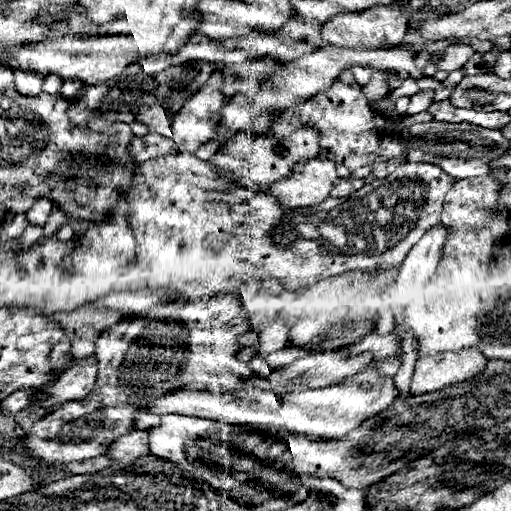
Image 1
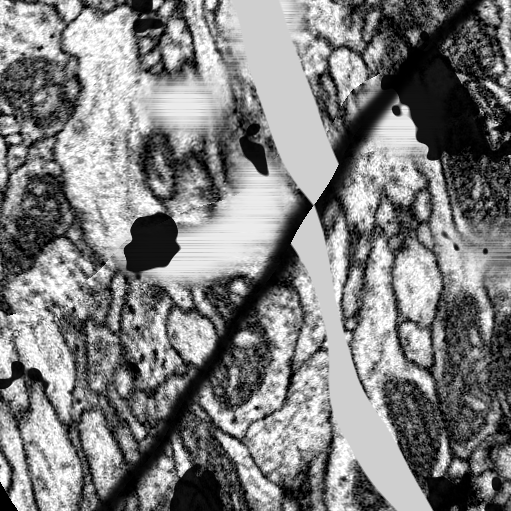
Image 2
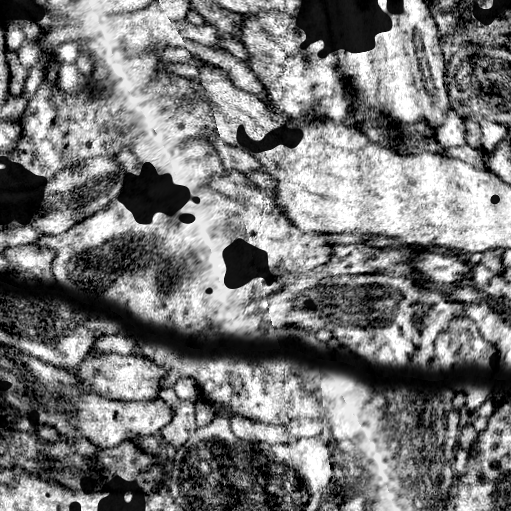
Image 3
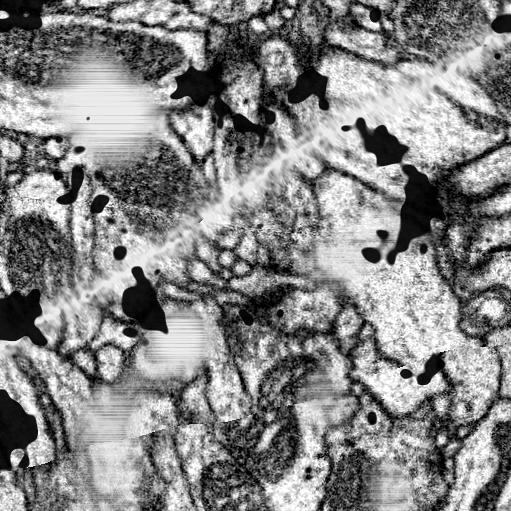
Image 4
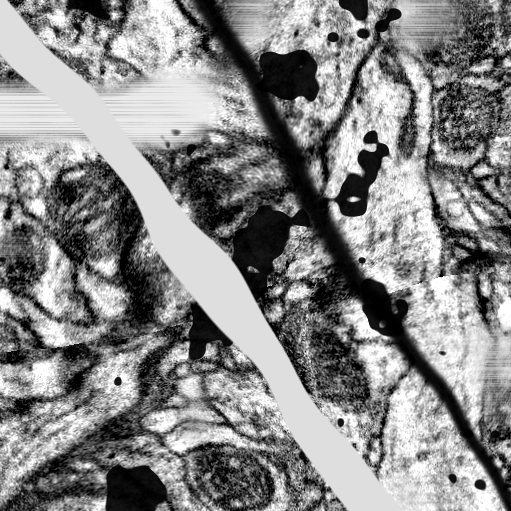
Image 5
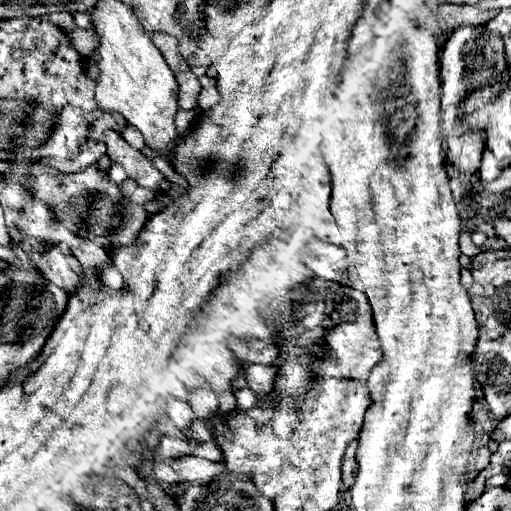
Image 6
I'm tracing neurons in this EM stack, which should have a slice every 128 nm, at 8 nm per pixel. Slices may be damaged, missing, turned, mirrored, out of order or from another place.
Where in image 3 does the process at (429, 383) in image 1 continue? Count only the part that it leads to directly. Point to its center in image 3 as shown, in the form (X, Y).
(104, 344)

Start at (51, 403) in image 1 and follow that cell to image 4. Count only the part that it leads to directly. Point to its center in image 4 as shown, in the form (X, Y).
(195, 125)

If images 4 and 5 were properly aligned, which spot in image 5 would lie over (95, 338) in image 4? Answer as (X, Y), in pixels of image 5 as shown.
(179, 415)

